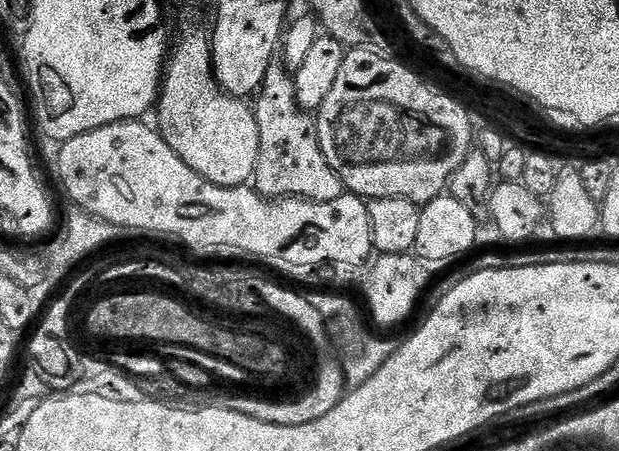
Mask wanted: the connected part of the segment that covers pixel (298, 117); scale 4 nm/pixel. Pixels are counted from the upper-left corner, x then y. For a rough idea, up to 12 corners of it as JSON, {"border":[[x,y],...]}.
{"border":[[270,63],[252,109],[253,185],[267,198],[336,200],[315,115]]}

